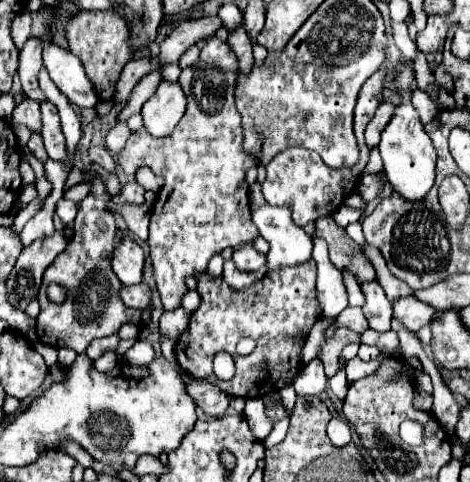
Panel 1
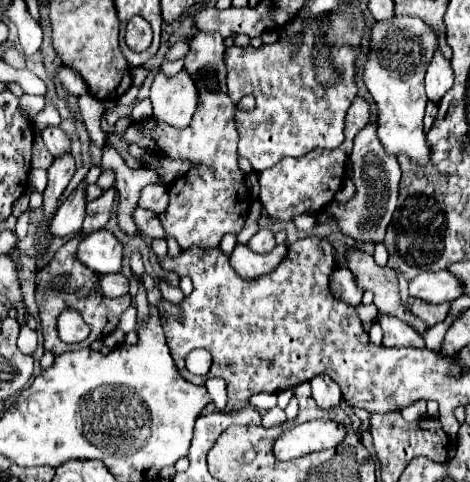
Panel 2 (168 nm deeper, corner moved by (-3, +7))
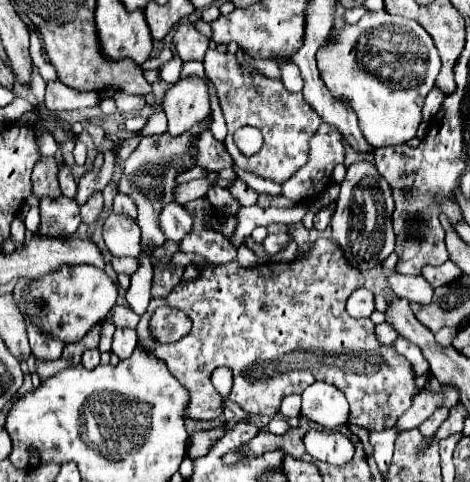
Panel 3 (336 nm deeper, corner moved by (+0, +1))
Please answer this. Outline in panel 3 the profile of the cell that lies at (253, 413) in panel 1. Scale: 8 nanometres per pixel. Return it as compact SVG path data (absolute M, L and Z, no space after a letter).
M282 416L272 418L268 424L268 432L272 432L272 434L286 434L288 430L290 430L290 424Z

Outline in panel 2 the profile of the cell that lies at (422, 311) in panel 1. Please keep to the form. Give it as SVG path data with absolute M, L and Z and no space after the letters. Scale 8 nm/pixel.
M409 298L407 308L411 310L413 316L423 320L427 326L433 326L433 324L441 322L447 316L449 302L445 302L445 304L429 304L429 302L423 302L419 298Z

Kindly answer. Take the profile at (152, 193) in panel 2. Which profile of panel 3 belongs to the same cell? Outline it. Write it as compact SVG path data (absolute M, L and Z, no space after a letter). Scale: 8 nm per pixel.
M172 202L160 212L160 228L168 240L180 242L188 230L192 230L192 216L184 210L184 206Z

